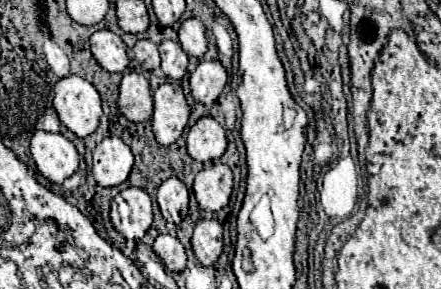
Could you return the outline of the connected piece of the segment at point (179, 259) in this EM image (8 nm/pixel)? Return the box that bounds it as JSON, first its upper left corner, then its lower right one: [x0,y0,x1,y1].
[155,236,187,272]

